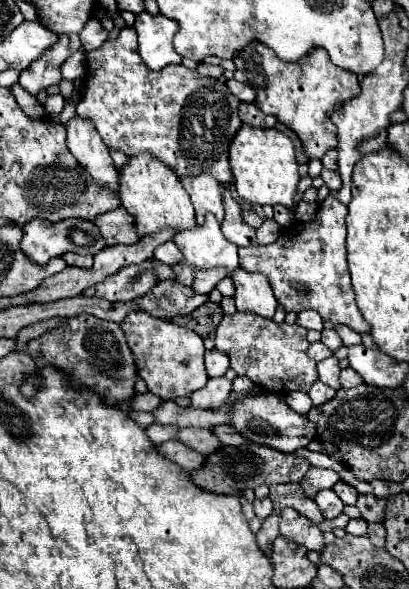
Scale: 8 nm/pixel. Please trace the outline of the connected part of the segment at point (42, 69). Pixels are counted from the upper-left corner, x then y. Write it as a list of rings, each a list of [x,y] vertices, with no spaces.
[[[66,34],[59,35],[59,43],[55,43],[55,47],[51,47],[51,51],[43,55],[43,59],[35,59],[35,63],[31,63],[31,67],[27,67],[27,71],[21,73],[19,83],[31,95],[37,95],[41,89],[47,89],[49,85],[57,85],[63,79],[61,65],[69,57],[69,37]]]

